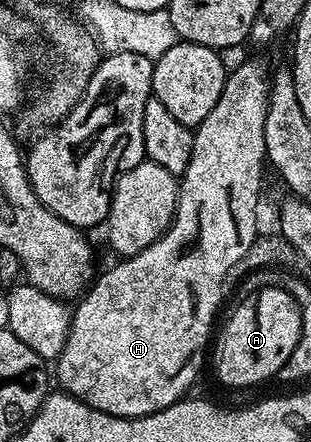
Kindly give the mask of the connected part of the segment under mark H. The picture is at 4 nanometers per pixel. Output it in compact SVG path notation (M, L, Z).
M246 61L239 65L239 69L228 72L223 85L223 93L219 101L215 101L215 109L203 117L203 121L193 131L193 144L191 145L191 157L185 172L179 177L179 190L177 193L177 208L173 214L173 221L166 231L147 249L143 249L138 255L130 255L122 258L121 263L109 267L105 272L96 276L95 282L80 296L79 302L72 308L69 321L69 336L61 350L61 356L55 360L57 367L57 379L61 382L60 390L67 395L74 395L79 401L91 405L108 415L123 417L124 419L138 419L144 415L150 415L156 411L167 409L172 403L186 398L189 386L197 379L201 366L205 363L205 346L209 343L209 330L213 327L213 318L217 315L217 306L223 300L221 286L228 275L228 271L247 249L251 248L253 239L259 234L257 228L257 198L261 195L261 163L266 162L265 138L263 137L263 125L267 121L267 109L269 108L269 78L270 68L265 68L261 63Z

